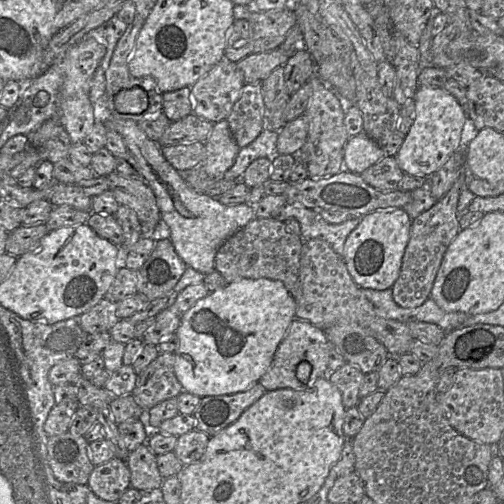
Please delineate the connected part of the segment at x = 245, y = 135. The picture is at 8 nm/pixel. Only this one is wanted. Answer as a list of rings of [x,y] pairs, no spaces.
[[[245,84],[227,118],[231,134],[240,149],[252,143],[263,131],[263,113],[262,84]]]

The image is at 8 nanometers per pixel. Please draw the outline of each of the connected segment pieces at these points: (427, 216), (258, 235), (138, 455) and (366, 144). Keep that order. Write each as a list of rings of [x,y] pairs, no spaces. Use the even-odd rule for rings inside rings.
[[[465,168],[446,195],[411,221],[410,238],[405,248],[400,273],[391,287],[393,299],[399,306],[418,307],[430,297],[443,256],[460,231],[457,206],[460,193],[463,188],[466,188],[468,179],[469,173]]]
[[[254,218],[218,249],[215,257],[215,270],[225,278],[227,284],[241,279],[280,280],[291,296],[296,298],[303,241],[304,239],[300,236],[289,232],[281,220]]]
[[[139,445],[129,453],[127,466],[130,469],[130,486],[142,493],[155,493],[164,478],[160,475],[156,456],[149,447]]]
[[[363,131],[348,139],[344,148],[344,169],[360,175],[385,155],[383,147]]]

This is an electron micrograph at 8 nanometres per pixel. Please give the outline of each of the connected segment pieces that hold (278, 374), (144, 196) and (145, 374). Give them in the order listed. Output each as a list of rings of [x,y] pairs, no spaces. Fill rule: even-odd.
[[[294,318],[274,354],[269,369],[260,378],[260,384],[266,391],[280,388],[303,390],[311,387],[318,378],[328,374],[329,347],[324,330],[309,321]]]
[[[118,172],[107,176],[110,190],[119,205],[125,205],[135,211],[141,225],[146,225],[148,232],[157,228],[161,213],[156,196],[145,181],[126,178]]]
[[[160,353],[139,375],[132,392],[136,403],[149,411],[155,405],[178,397],[183,388],[175,375],[175,353]]]

